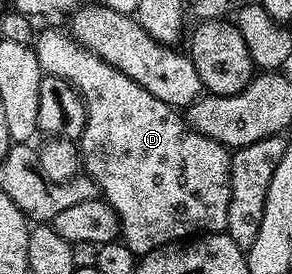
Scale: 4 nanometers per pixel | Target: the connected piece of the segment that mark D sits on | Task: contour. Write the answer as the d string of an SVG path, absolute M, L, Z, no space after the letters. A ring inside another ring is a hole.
M45 29L36 34L35 48L39 55L39 63L42 70L50 77L58 77L71 85L76 93L81 97L81 102L85 105L85 126L79 138L79 161L83 166L84 176L87 176L96 183L100 196L115 211L115 215L121 224L120 240L124 241L127 248L135 254L144 255L146 253L156 253L165 245L184 242L198 235L221 235L225 233L227 227L227 207L231 199L231 179L229 178L230 150L225 146L215 143L215 139L207 139L207 135L199 135L189 126L188 121L174 106L163 103L163 99L155 99L151 91L139 87L135 79L123 75L111 63L104 61L99 55L95 55L90 49L85 49L68 32L61 29Z

